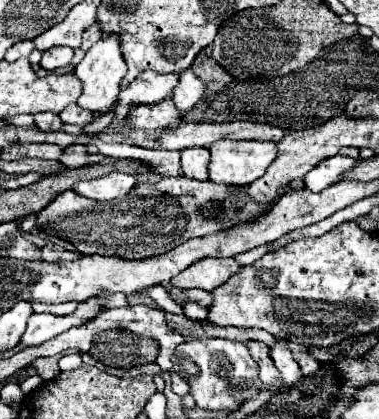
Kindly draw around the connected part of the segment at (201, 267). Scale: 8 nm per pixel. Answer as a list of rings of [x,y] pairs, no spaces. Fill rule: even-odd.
[[[205,258],[203,262],[195,262],[195,266],[183,270],[183,274],[177,274],[171,280],[171,286],[183,290],[201,288],[211,292],[223,282],[227,282],[233,274],[237,274],[239,268],[241,266],[233,258]]]

